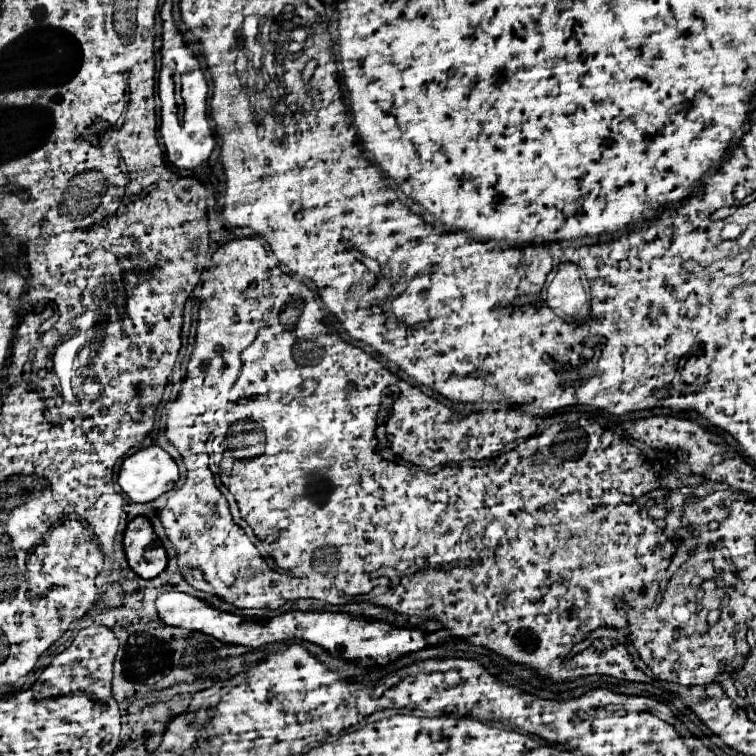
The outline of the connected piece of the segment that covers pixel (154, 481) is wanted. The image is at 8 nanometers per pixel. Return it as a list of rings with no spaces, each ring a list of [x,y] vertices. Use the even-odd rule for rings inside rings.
[[[157,443],[129,455],[119,471],[119,485],[135,503],[147,503],[171,491],[177,479],[175,459]]]

